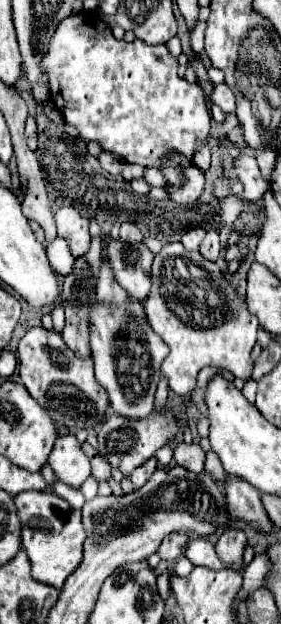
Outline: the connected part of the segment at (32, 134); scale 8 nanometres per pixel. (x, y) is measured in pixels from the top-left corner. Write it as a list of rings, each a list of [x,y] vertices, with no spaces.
[[[31,116],[27,118],[27,124],[25,124],[25,136],[27,136],[29,148],[37,150],[37,126],[35,126],[35,120]]]

